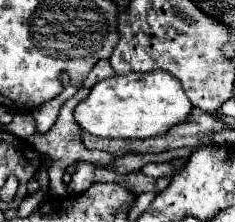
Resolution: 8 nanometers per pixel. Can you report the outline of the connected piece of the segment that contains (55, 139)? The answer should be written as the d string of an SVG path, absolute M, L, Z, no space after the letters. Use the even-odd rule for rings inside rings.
M80 88L70 100L66 100L66 102L62 104L60 114L58 114L58 120L56 120L56 124L50 128L50 132L46 132L46 134L34 134L34 136L28 138L28 142L30 142L40 154L44 154L44 156L48 156L48 158L52 160L52 166L48 168L48 174L50 174L50 194L54 194L54 196L64 196L64 194L68 194L68 192L66 192L66 186L64 186L64 182L62 182L62 174L64 174L64 170L66 170L70 164L76 164L78 160L96 160L96 164L106 164L106 166L112 166L112 164L114 164L114 158L112 158L110 154L104 154L104 152L88 152L88 150L84 148L84 144L80 142L80 132L82 132L82 128L74 122L72 112L74 112L76 104L88 96L88 92L90 92L88 88Z

